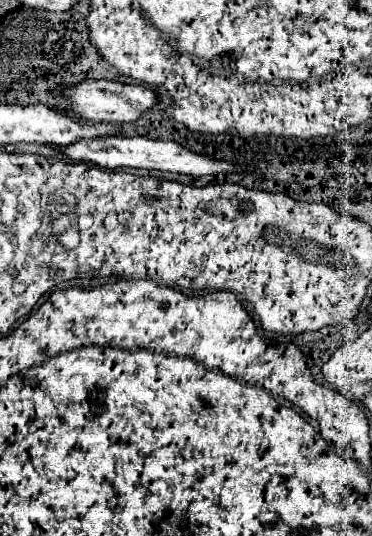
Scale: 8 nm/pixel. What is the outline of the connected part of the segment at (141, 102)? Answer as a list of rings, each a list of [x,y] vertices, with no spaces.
[[[85,81],[77,87],[63,89],[63,95],[73,103],[73,115],[83,121],[111,121],[111,123],[133,123],[141,119],[145,111],[157,105],[159,97],[143,85],[123,85],[117,81]]]

